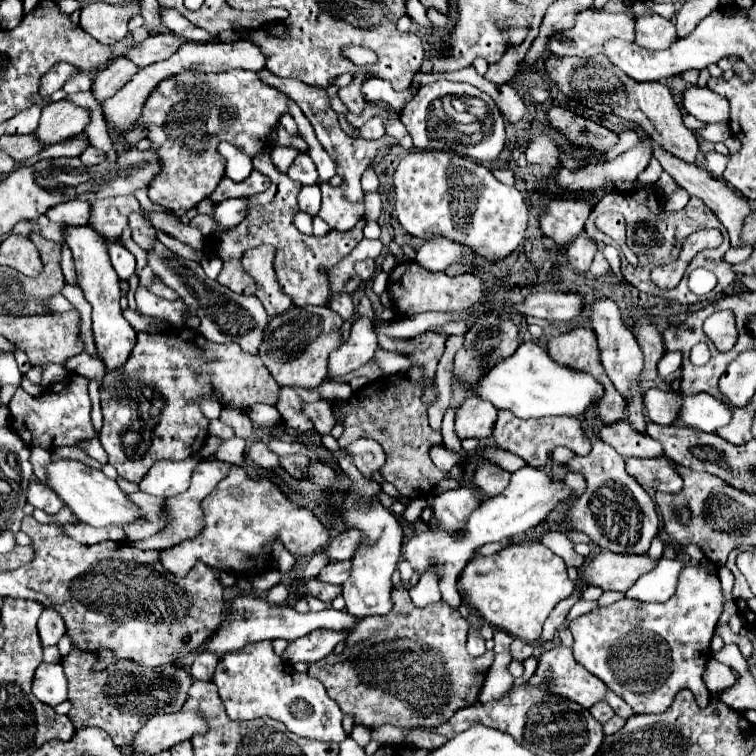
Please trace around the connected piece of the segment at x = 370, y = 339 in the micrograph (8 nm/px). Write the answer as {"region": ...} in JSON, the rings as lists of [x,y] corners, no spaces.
{"region":[[[359,317],[352,330],[348,342],[344,342],[338,350],[332,352],[332,362],[328,364],[330,378],[342,378],[348,372],[370,362],[374,352],[378,350],[376,334],[372,332],[372,320]]]}

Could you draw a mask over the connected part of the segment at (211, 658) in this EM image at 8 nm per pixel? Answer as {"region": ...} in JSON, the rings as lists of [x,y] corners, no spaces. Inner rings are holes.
{"region":[[[214,652],[196,654],[190,666],[190,674],[194,676],[194,680],[212,680],[216,662],[218,662],[218,656],[214,656]]]}

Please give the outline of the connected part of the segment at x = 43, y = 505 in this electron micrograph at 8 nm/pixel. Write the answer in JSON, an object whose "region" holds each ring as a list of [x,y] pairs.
{"region":[[[36,480],[36,482],[30,482],[26,500],[28,500],[28,504],[32,504],[34,508],[44,510],[46,514],[58,514],[58,512],[64,508],[62,500],[60,500],[48,486],[44,486],[44,484],[38,482],[38,480]]]}

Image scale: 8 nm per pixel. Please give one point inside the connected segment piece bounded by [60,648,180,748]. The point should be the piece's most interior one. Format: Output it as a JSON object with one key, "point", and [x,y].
{"point":[119,699]}

